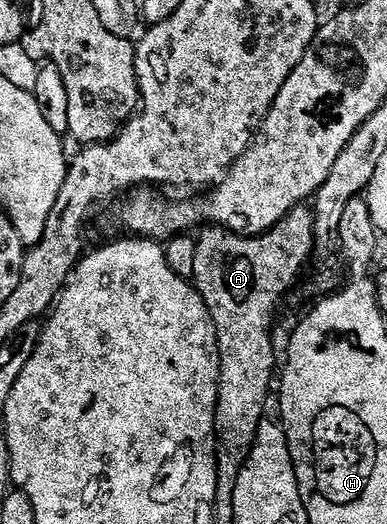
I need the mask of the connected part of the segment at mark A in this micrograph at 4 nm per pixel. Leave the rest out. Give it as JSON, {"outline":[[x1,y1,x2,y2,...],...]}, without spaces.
{"outline":[[301,204,265,234,245,236,233,234,222,226,209,225,201,229,196,238,191,281,210,312,220,349,216,497,220,499,221,508,232,497,232,489,246,464,254,436,266,418,264,405,278,370,276,346,272,343,272,317,276,314,276,305,285,301,285,295,301,277,304,261,314,252,313,230,312,211]]}

